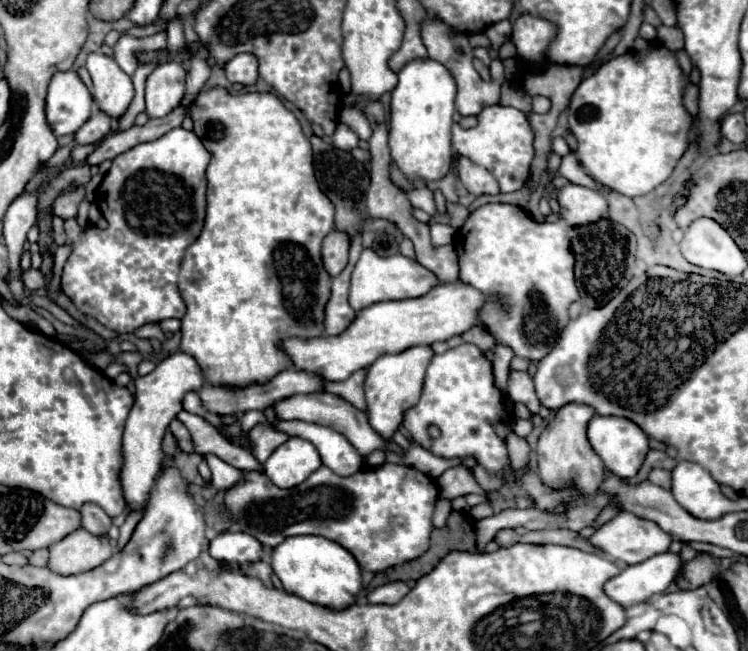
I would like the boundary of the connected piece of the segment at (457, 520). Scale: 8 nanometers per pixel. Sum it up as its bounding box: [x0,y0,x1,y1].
[371,511,475,587]

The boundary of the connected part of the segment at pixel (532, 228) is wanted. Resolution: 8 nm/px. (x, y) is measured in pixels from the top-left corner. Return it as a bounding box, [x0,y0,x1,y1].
[453,203,579,361]

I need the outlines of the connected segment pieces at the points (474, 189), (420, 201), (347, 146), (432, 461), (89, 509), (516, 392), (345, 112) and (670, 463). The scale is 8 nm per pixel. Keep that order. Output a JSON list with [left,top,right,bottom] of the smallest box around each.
[[459,157,499,195],[401,187,437,217],[331,123,359,151],[385,445,461,479],[81,503,111,535],[507,371,539,413],[339,108,373,140],[623,449,677,485]]

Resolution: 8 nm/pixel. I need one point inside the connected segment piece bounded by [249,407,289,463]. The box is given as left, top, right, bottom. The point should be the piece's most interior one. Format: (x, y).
(266, 438)

